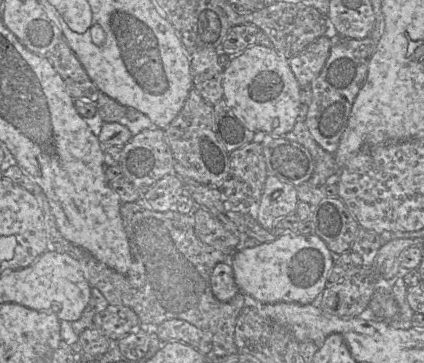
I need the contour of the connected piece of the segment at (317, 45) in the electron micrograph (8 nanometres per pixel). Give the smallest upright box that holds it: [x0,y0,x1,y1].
[289,35,330,87]

